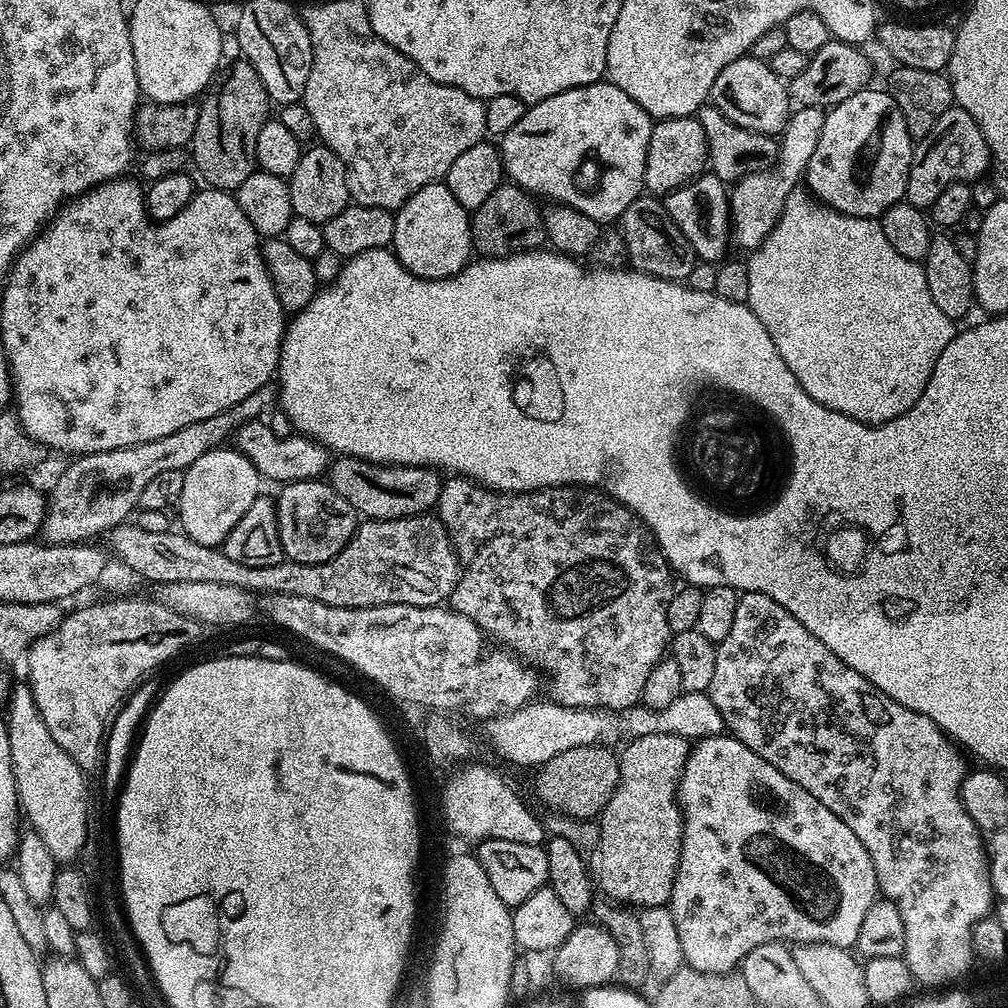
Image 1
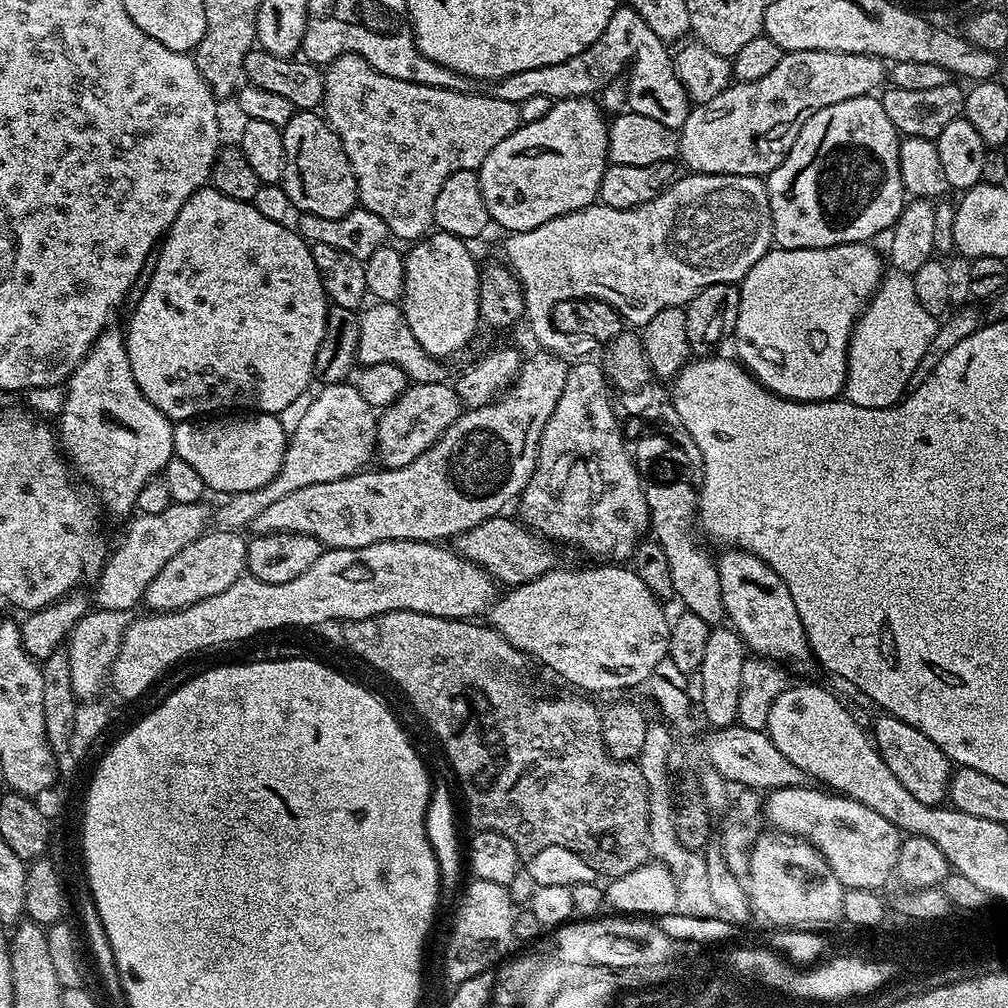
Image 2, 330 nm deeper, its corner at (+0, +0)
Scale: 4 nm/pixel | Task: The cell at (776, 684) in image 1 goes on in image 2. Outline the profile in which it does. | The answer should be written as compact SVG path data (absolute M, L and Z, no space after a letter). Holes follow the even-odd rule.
M724 550L715 561L718 582L721 583L721 602L727 623L740 635L749 653L781 665L800 664L809 658L808 631L802 626L798 606L786 590L786 582L762 558L749 552Z

